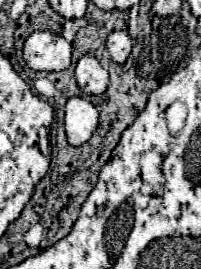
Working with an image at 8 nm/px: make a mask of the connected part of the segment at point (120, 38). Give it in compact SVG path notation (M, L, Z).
M114 30L108 34L108 40L106 40L106 50L110 52L110 58L118 64L124 64L126 58L130 56L130 50L132 50L132 38L128 32L124 30Z

